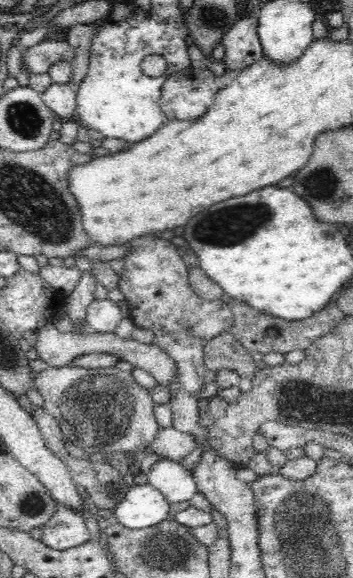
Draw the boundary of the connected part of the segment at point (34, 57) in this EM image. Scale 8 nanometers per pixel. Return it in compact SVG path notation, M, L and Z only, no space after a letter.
M43 40L26 49L21 49L21 64L33 74L47 73L49 67L57 61L67 61L69 64L74 59L75 50L67 41Z

